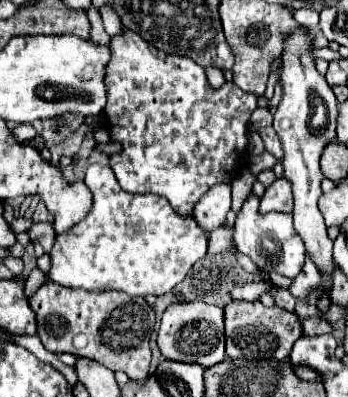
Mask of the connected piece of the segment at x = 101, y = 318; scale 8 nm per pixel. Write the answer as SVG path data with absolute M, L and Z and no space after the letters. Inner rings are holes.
M47 281L29 298L29 304L36 313L36 335L48 351L94 359L110 371L124 371L134 381L148 377L148 341L156 319L144 297L130 297L122 291L78 291ZM104 325L106 329L102 329Z

